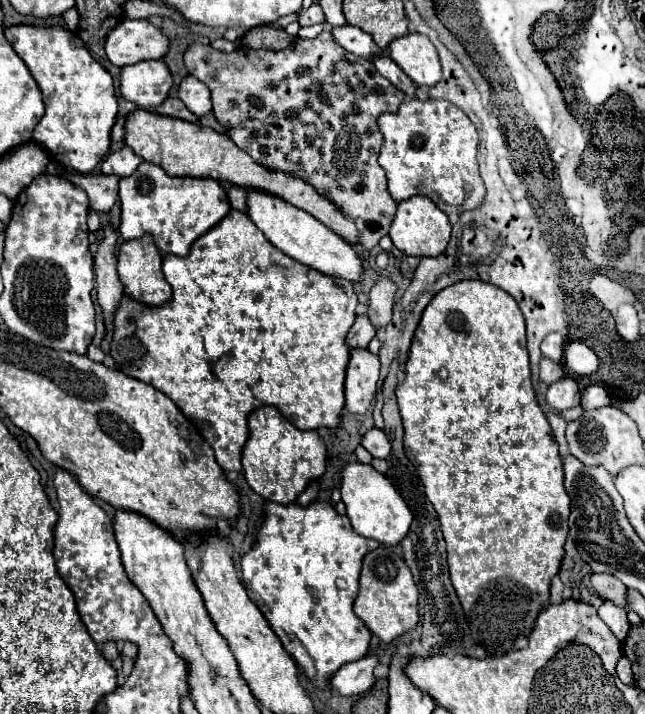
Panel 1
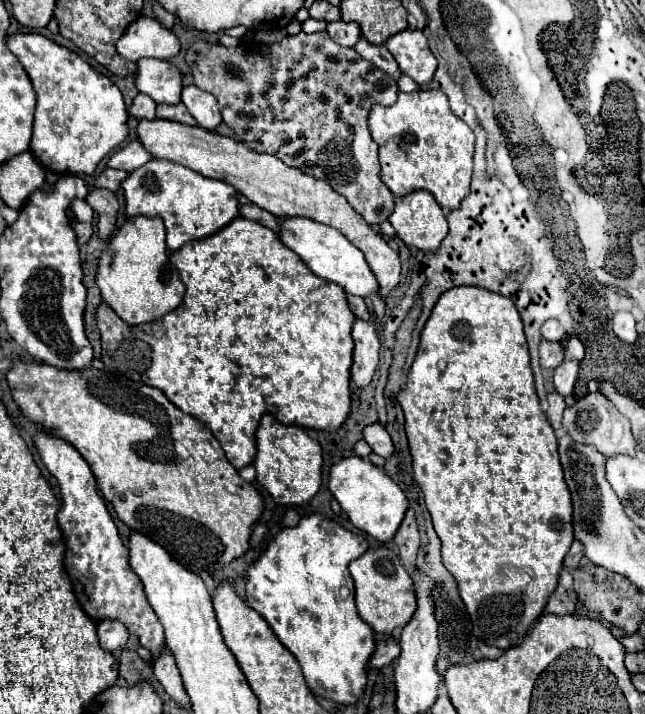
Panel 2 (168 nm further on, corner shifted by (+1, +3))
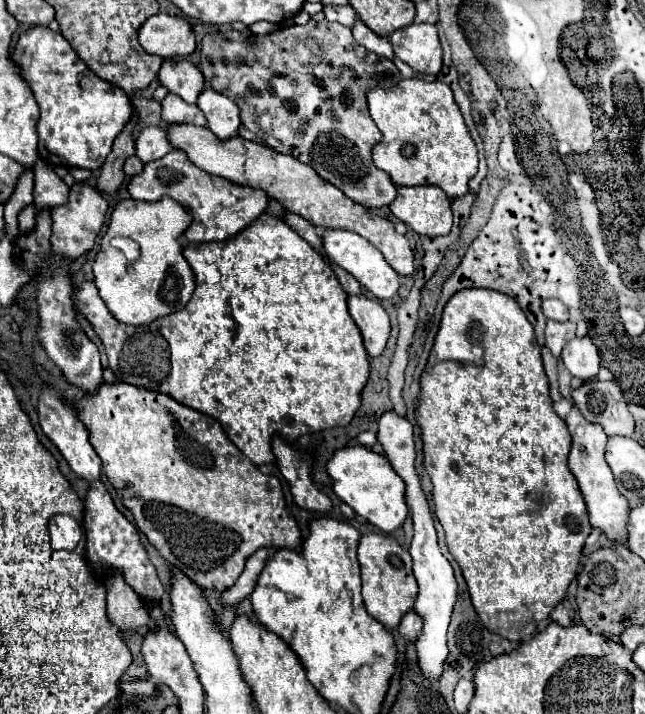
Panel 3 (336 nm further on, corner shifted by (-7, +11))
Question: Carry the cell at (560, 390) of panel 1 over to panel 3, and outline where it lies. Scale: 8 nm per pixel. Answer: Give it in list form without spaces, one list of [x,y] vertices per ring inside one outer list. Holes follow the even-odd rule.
[[[588,336],[574,338],[570,344],[566,344],[562,350],[562,362],[572,372],[572,376],[578,376],[582,380],[596,378],[600,370],[600,354]]]

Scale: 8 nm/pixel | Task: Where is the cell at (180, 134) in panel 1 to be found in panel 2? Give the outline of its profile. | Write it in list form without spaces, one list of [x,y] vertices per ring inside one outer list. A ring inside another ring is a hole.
[[[154,118],[154,120],[140,120],[136,134],[142,146],[154,158],[164,158],[180,166],[186,166],[206,178],[222,180],[234,186],[238,192],[242,192],[250,202],[254,202],[260,208],[266,208],[274,216],[310,216],[316,222],[340,230],[356,248],[362,250],[370,270],[378,280],[378,290],[382,298],[388,298],[388,294],[398,286],[400,282],[398,254],[388,246],[388,242],[380,234],[376,234],[362,220],[362,216],[348,204],[344,196],[332,190],[328,182],[308,176],[298,168],[290,168],[276,156],[258,154],[232,138],[220,136],[216,132],[206,132],[204,128],[198,126],[186,126],[172,120]]]

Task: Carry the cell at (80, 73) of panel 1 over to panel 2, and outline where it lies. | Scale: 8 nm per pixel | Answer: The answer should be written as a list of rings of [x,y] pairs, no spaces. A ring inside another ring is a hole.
[[[12,34],[8,48],[28,72],[38,96],[30,142],[36,160],[46,170],[60,174],[94,174],[98,162],[128,134],[128,114],[118,86],[82,56],[40,34]]]

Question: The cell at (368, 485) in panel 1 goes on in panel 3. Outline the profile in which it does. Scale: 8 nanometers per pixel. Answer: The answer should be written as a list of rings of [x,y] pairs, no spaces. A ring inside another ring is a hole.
[[[364,446],[340,448],[326,464],[326,470],[332,478],[334,494],[342,502],[352,506],[356,514],[378,526],[382,532],[392,532],[402,526],[408,516],[408,506],[404,500],[404,482],[382,454],[376,454]]]

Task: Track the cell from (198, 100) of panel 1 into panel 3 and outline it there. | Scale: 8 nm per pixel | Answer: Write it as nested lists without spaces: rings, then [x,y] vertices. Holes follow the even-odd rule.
[[[206,88],[198,98],[198,108],[208,120],[208,128],[222,140],[228,140],[238,134],[240,128],[240,110],[224,94],[218,94],[212,88]]]

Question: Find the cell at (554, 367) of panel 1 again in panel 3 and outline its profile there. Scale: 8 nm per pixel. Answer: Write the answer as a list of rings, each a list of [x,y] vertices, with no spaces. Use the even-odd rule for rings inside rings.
[[[548,320],[546,324],[546,346],[550,348],[550,352],[558,358],[564,344],[568,340],[576,338],[576,324],[574,322],[552,322]]]

